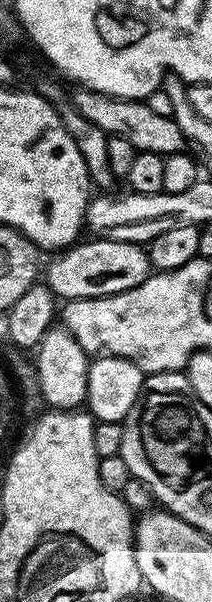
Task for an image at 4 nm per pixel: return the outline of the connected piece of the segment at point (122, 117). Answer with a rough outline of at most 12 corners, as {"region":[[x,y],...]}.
{"region":[[82,86],[81,118],[163,157],[184,151],[177,122],[146,102]]}

